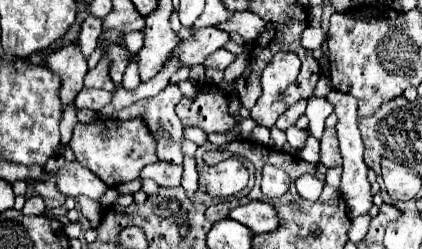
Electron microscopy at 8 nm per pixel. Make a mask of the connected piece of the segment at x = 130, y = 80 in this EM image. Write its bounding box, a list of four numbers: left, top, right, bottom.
[122,54,140,90]

